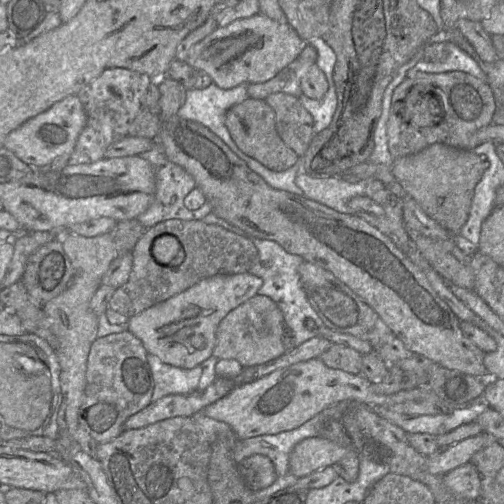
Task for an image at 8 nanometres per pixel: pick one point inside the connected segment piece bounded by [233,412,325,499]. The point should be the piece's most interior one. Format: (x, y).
(278, 447)

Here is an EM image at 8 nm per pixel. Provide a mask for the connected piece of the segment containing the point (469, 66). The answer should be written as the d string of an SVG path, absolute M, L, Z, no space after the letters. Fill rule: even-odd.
M453 41L446 42L446 57L439 62L421 60L407 72L407 78L414 78L418 73L445 73L461 71L476 78L487 81L486 73L481 69L478 61L460 48Z

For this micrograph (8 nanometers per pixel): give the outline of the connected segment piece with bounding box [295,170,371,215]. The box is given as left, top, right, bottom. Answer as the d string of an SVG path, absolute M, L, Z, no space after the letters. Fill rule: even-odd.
M300 170L295 183L303 191L303 196L323 204L339 213L354 215L348 202L356 196L371 196L365 193L369 179L349 183L342 177L312 178Z

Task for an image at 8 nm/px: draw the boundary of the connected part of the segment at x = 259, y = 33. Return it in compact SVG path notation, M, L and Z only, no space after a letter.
M259 12L216 28L189 50L186 62L197 71L207 73L218 87L231 89L240 84L263 83L272 79L295 60L306 45L307 42L288 23L279 23Z

